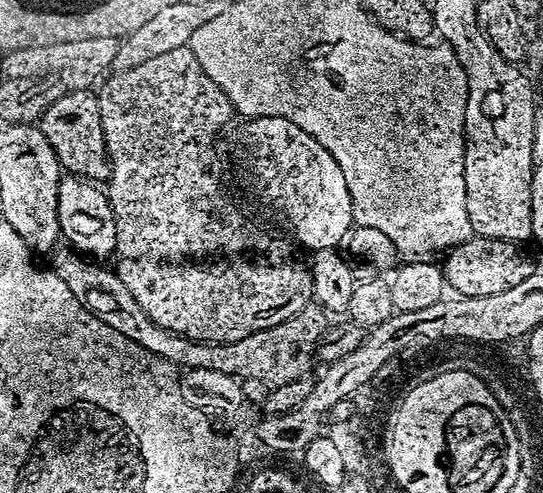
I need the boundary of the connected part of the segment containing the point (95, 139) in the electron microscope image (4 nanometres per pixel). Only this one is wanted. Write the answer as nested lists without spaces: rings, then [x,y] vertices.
[[[78,90],[57,97],[43,109],[37,127],[45,134],[49,146],[53,146],[60,169],[92,182],[103,182],[110,177],[111,166],[107,163],[107,147],[101,130],[99,97],[94,91]]]

